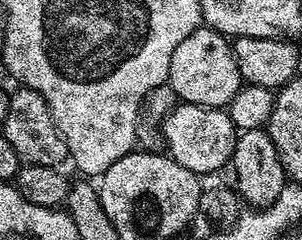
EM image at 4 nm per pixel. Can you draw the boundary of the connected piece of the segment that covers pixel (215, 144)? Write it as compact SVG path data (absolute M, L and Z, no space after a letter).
M178 104L159 127L163 146L170 158L198 176L216 175L223 164L231 161L237 143L238 129L229 118L229 111L216 106L191 106Z

